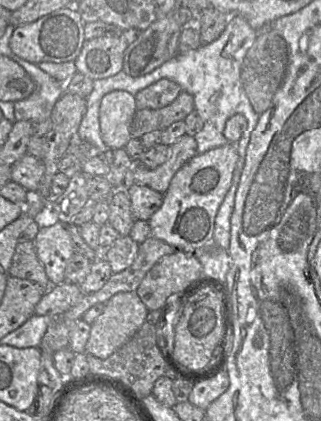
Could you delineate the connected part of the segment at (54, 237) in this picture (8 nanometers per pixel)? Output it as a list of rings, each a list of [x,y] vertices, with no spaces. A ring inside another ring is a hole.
[[[63,223],[41,227],[34,245],[52,286],[65,283],[65,269],[76,254],[69,232]]]

